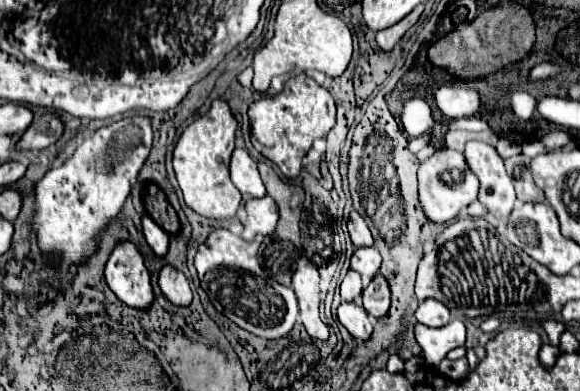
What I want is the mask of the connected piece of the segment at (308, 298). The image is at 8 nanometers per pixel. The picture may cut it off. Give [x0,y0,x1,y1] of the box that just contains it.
[292,264,328,340]

